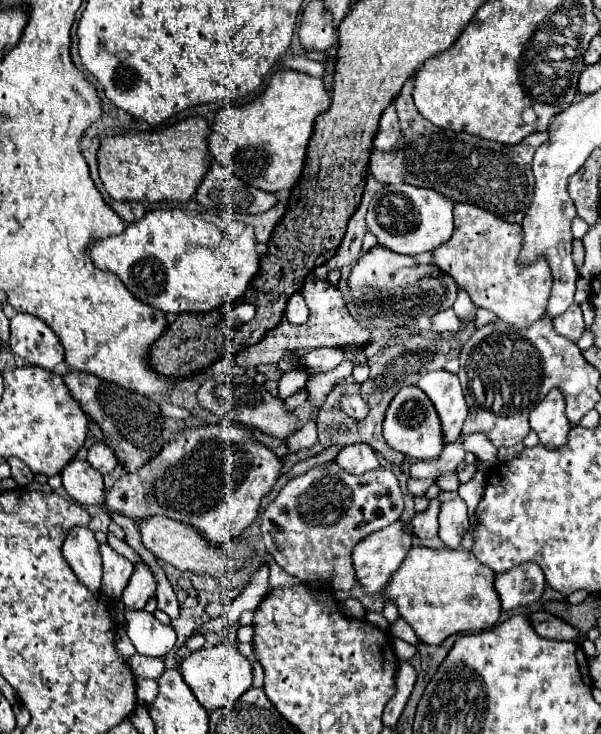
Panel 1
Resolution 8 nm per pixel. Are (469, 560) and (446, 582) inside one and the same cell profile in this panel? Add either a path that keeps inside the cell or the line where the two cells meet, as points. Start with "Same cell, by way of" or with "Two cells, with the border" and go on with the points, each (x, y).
Same cell, by way of (454, 568)

